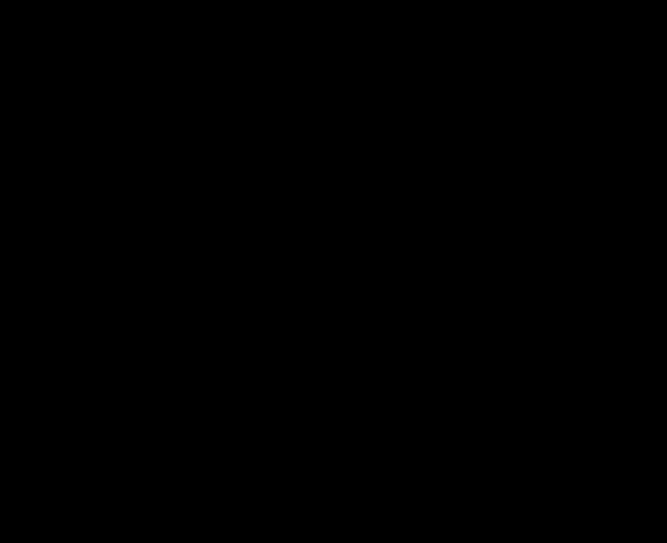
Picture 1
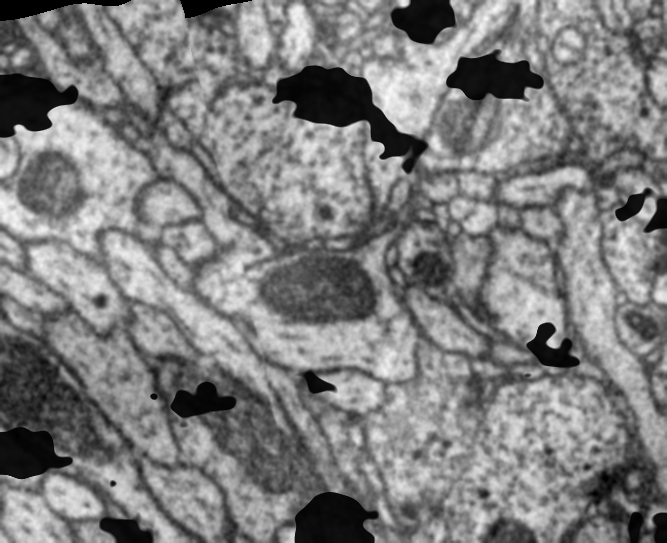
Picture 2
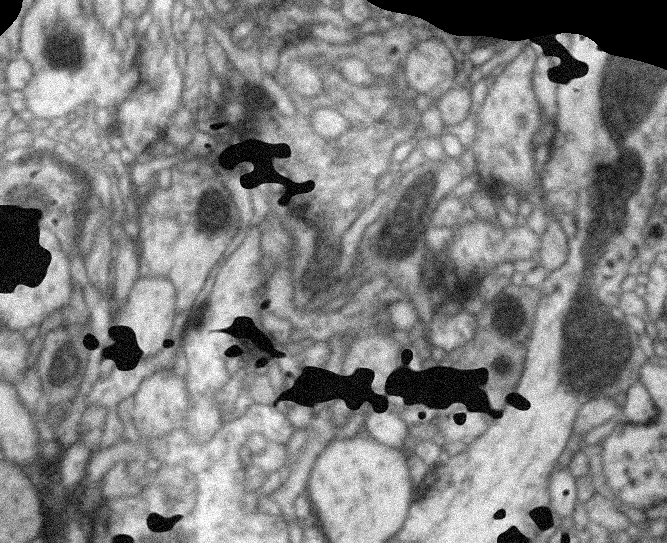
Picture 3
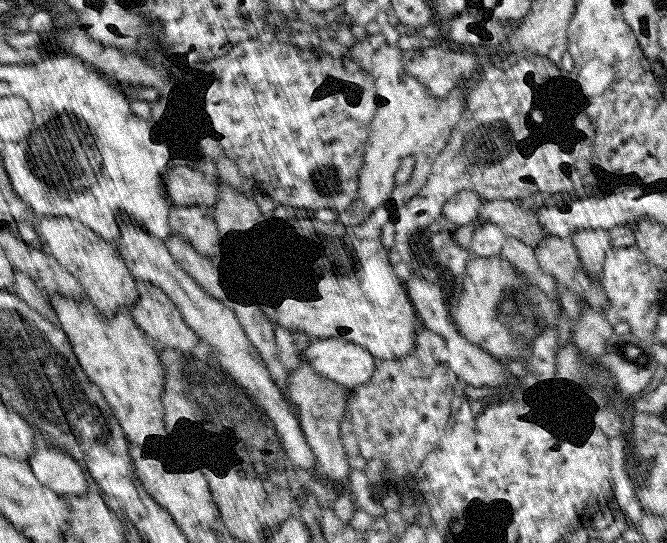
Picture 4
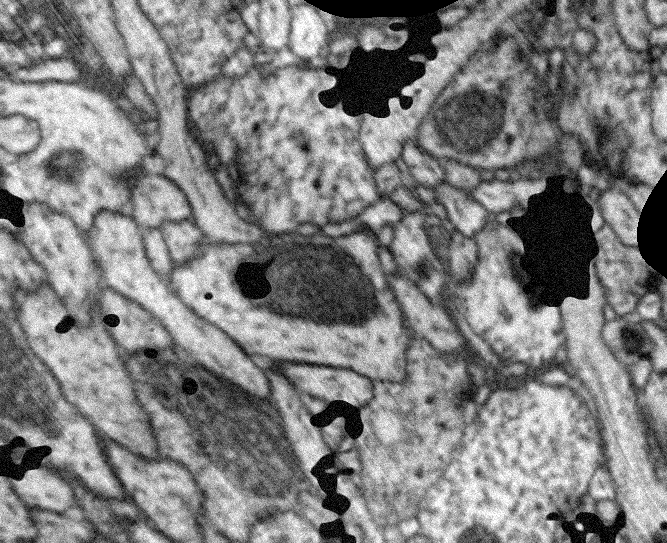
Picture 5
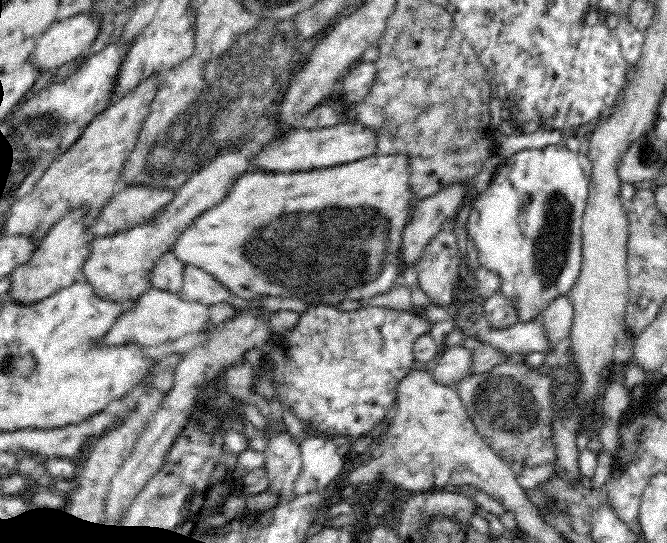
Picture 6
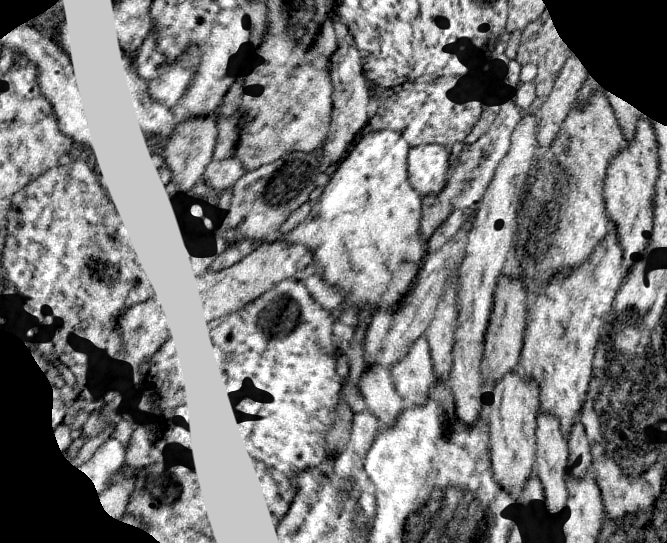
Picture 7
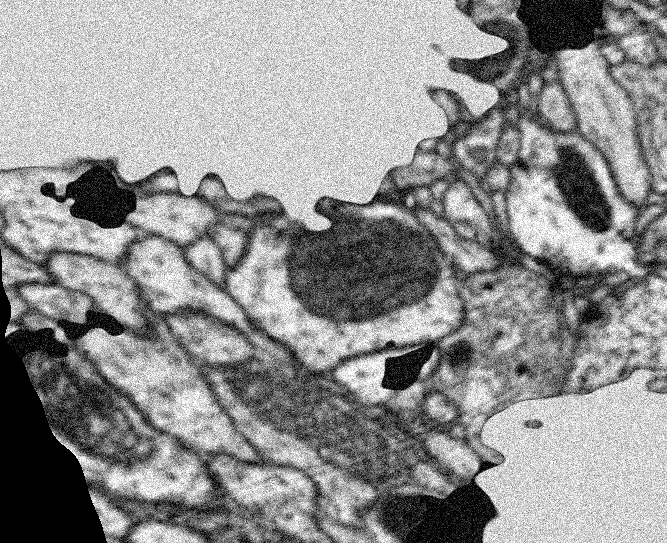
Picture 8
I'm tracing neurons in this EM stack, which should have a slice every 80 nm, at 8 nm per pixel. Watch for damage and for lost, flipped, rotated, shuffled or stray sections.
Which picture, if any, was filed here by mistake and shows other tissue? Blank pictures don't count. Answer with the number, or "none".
3

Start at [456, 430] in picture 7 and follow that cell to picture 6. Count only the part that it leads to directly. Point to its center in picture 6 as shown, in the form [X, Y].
[70, 376]

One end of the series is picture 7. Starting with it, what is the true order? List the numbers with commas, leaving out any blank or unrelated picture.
7, 4, 2, 5, 6, 8

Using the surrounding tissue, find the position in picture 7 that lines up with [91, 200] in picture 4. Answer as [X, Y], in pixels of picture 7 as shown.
[467, 491]

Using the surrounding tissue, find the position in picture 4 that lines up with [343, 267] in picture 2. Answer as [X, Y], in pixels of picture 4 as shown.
[336, 236]

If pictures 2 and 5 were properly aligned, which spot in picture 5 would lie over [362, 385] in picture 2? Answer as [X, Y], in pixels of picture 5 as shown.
[361, 384]

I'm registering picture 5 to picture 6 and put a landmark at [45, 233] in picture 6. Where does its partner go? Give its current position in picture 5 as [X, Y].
[41, 278]

